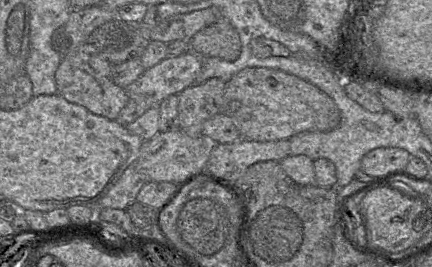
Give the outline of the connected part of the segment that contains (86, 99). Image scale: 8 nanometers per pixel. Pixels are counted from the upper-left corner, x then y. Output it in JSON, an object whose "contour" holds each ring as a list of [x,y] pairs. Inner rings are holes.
{"contour":[[[87,41],[77,50],[63,57],[55,73],[57,93],[68,102],[85,107],[95,115],[116,120],[129,100],[127,91],[112,80],[113,65],[100,53],[97,47]]]}

